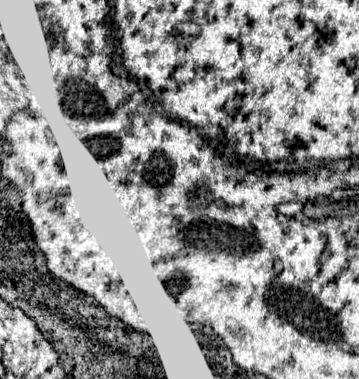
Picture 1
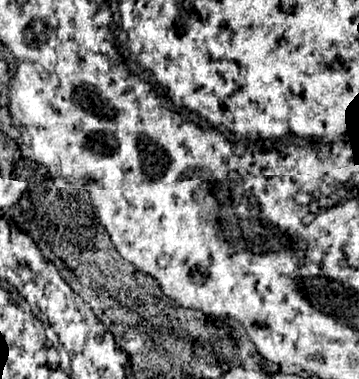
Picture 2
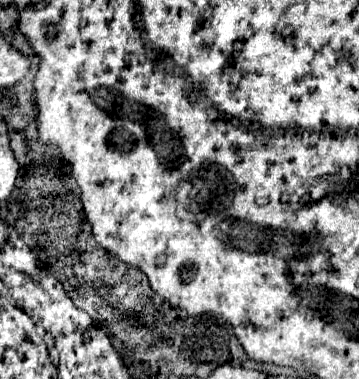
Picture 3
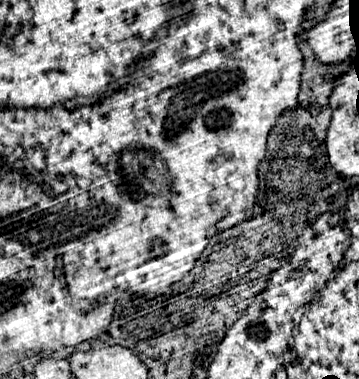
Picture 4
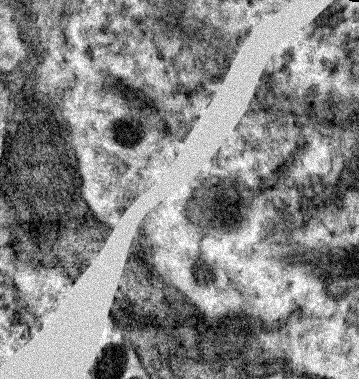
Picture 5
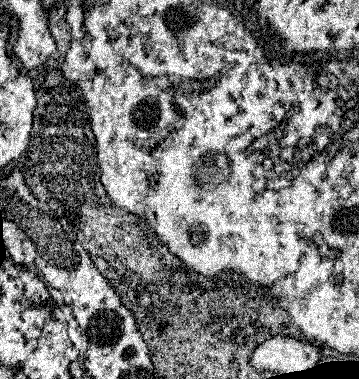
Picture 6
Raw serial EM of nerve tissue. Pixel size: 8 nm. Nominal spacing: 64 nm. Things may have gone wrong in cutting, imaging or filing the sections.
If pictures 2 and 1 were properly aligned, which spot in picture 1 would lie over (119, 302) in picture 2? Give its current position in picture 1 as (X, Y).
(66, 318)

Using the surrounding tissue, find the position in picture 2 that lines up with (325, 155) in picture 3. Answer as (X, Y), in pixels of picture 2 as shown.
(311, 156)

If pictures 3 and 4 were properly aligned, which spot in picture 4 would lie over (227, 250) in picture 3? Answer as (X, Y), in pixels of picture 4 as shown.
(119, 232)

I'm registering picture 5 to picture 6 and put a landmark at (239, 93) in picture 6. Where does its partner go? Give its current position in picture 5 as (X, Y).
(246, 127)

